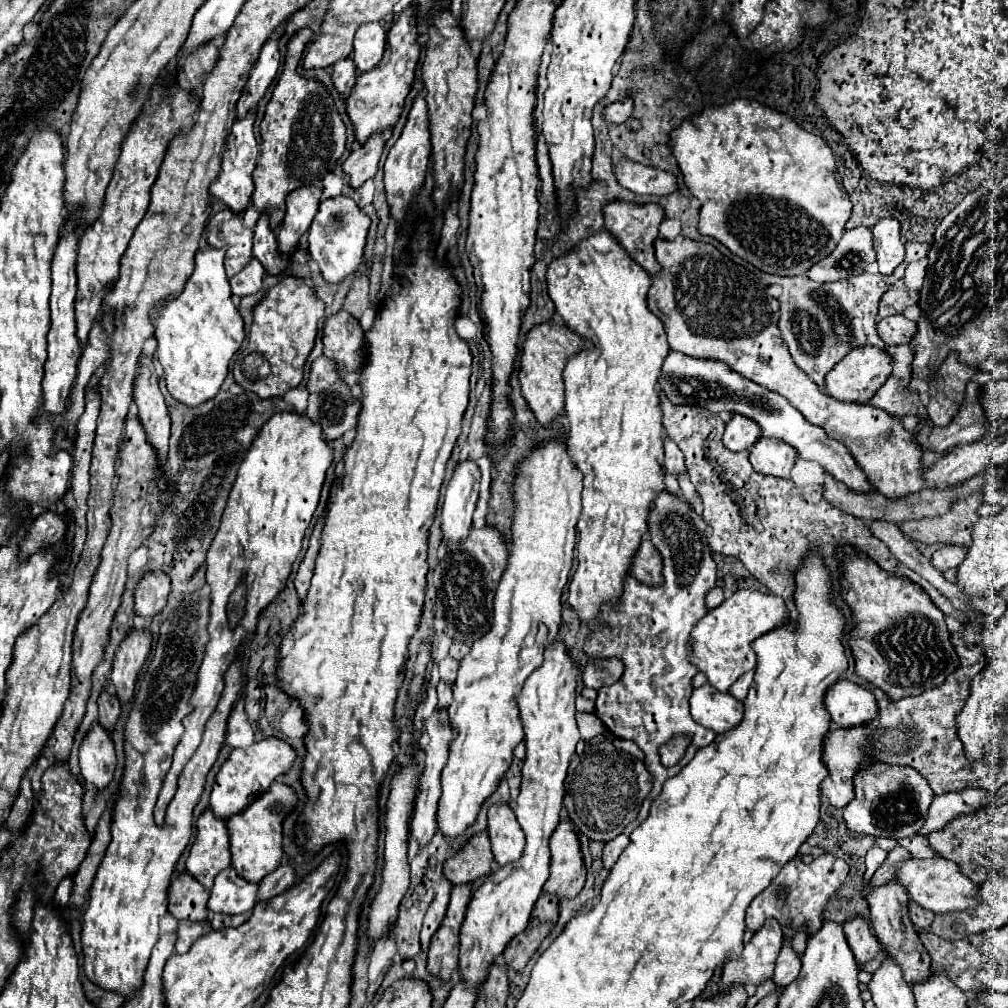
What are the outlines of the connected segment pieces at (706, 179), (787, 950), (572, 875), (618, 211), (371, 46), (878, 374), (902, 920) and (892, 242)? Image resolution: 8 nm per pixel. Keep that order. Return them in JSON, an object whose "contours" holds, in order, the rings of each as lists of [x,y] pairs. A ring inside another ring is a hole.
{"contours":[[[[735,100],[731,104],[725,106],[715,106],[715,108],[707,108],[705,112],[689,118],[687,122],[683,122],[677,130],[671,132],[671,148],[673,148],[673,156],[679,162],[679,168],[683,172],[685,178],[685,186],[689,188],[689,192],[699,198],[701,202],[701,210],[699,210],[699,224],[697,230],[703,236],[711,236],[715,240],[719,240],[723,246],[727,246],[733,254],[737,254],[739,258],[747,260],[749,264],[753,264],[755,268],[767,272],[767,274],[777,274],[777,276],[797,276],[797,274],[805,274],[813,264],[821,262],[823,258],[827,258],[829,252],[835,250],[837,242],[841,240],[841,234],[845,230],[845,222],[849,220],[851,214],[851,200],[847,196],[845,190],[841,190],[841,186],[835,180],[835,158],[829,150],[829,146],[825,144],[823,138],[799,128],[789,116],[775,112],[771,108],[765,108],[757,102],[751,100]]],[[[785,936],[781,954],[779,954],[779,958],[777,958],[777,968],[773,970],[773,978],[771,978],[771,980],[775,982],[775,986],[777,986],[777,990],[783,988],[783,986],[787,986],[787,984],[797,976],[799,968],[801,968],[799,954],[793,950],[793,946],[789,944],[789,940],[787,940],[787,936]]],[[[569,818],[561,820],[551,834],[551,876],[543,890],[557,896],[575,898],[585,884],[583,854]]],[[[609,202],[609,204],[605,204],[603,218],[605,218],[605,230],[611,232],[621,242],[621,246],[633,256],[633,260],[639,266],[643,266],[649,274],[659,272],[653,242],[659,234],[659,224],[663,220],[661,206],[657,206],[657,204],[635,204],[635,202]]],[[[369,22],[359,26],[355,34],[355,44],[353,44],[353,62],[357,70],[365,72],[377,66],[385,50],[385,38],[387,38],[387,32],[381,22]]],[[[861,346],[851,350],[841,362],[837,362],[837,366],[833,366],[833,370],[829,370],[829,374],[825,376],[825,390],[831,398],[841,402],[869,402],[889,376],[891,376],[891,356],[885,350]]],[[[887,882],[885,886],[875,888],[869,894],[867,902],[871,910],[871,928],[875,932],[875,938],[879,938],[881,950],[889,950],[889,954],[893,954],[893,962],[901,964],[901,972],[905,974],[905,982],[909,982],[909,986],[913,986],[913,982],[925,982],[931,970],[931,958],[907,916],[909,898],[905,888],[901,888],[897,882]]],[[[881,218],[873,226],[873,246],[881,274],[891,274],[903,262],[905,246],[901,242],[899,222],[895,218]]]]}

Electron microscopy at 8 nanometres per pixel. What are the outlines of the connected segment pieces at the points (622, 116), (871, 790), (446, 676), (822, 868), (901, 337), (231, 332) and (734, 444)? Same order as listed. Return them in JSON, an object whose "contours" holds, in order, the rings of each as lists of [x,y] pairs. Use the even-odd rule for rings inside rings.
{"contours":[[[[625,96],[625,98],[605,106],[603,118],[611,124],[623,124],[631,116],[631,112],[633,112],[633,100],[629,96]]],[[[871,762],[871,766],[863,766],[857,772],[855,798],[845,806],[843,818],[847,828],[853,832],[901,840],[905,836],[913,836],[923,826],[933,796],[935,794],[927,780],[917,770]]],[[[445,658],[445,660],[441,660],[439,664],[439,670],[441,670],[441,678],[443,680],[447,680],[447,682],[453,682],[455,680],[455,676],[457,676],[457,668],[459,668],[459,662],[457,660],[453,660],[453,658]]],[[[825,854],[825,856],[819,856],[815,858],[811,864],[803,864],[799,858],[793,858],[781,872],[779,876],[773,880],[773,884],[763,890],[753,902],[751,906],[747,908],[747,928],[751,932],[757,932],[763,922],[767,918],[777,918],[779,924],[783,926],[783,932],[793,938],[795,932],[799,928],[805,926],[807,930],[807,936],[815,934],[819,928],[821,928],[821,912],[827,904],[827,900],[831,898],[831,894],[841,888],[841,884],[845,882],[845,878],[849,876],[849,866],[841,860],[841,858],[835,858],[833,854]],[[785,888],[787,890],[787,898],[781,898],[777,896],[777,892]]],[[[903,314],[889,316],[889,318],[883,318],[881,322],[877,322],[877,332],[887,346],[891,346],[891,344],[909,344],[915,330],[917,330],[915,322],[907,320]]],[[[203,244],[195,254],[195,270],[183,292],[171,302],[155,304],[149,312],[155,328],[157,358],[169,386],[167,390],[175,400],[187,406],[199,406],[219,392],[227,376],[229,360],[245,338],[243,320],[237,306],[231,302],[231,288],[223,268],[225,252],[225,248]]],[[[733,414],[731,420],[725,424],[723,444],[725,444],[725,448],[739,452],[739,450],[751,448],[759,436],[761,436],[761,430],[751,418],[745,418],[741,414]]]]}

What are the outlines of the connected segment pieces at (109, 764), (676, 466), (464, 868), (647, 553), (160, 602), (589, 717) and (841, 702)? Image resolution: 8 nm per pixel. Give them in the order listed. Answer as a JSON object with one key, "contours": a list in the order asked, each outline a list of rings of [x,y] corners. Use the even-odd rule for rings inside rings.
{"contours":[[[[93,722],[79,748],[81,776],[89,786],[101,790],[113,780],[115,764],[117,758],[115,758],[111,734],[99,722]]],[[[671,438],[663,440],[663,450],[665,450],[665,462],[663,462],[663,466],[665,466],[667,472],[671,472],[671,474],[677,476],[677,474],[681,474],[681,472],[687,470],[685,462],[683,462],[683,454],[681,454],[679,446]]],[[[487,832],[475,834],[455,856],[443,862],[443,874],[451,884],[469,884],[491,872],[491,842]]],[[[643,540],[641,546],[637,548],[637,554],[633,556],[633,566],[629,568],[629,576],[637,578],[643,584],[659,586],[661,570],[663,570],[663,560],[659,550],[651,544],[651,540]]],[[[161,570],[147,572],[139,580],[139,584],[135,586],[135,592],[133,592],[135,614],[143,616],[143,618],[155,616],[167,604],[169,592],[171,592],[171,582],[165,572],[161,572]]],[[[577,712],[575,718],[577,718],[577,726],[579,726],[579,732],[581,732],[581,738],[583,738],[585,742],[591,740],[593,736],[605,734],[605,726],[601,724],[601,720],[599,720],[595,714]]],[[[845,678],[825,692],[825,706],[835,726],[859,726],[877,718],[875,696]]]]}

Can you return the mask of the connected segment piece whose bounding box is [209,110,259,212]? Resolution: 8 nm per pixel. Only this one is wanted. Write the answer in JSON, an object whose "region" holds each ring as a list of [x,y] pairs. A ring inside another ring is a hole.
{"region":[[[249,110],[245,118],[235,120],[231,134],[227,138],[227,150],[223,152],[223,158],[221,158],[221,172],[209,188],[211,194],[221,202],[225,202],[233,212],[243,212],[249,206],[251,194],[253,194],[253,170],[259,158],[259,144],[253,134],[253,120],[255,120],[255,110]]]}

